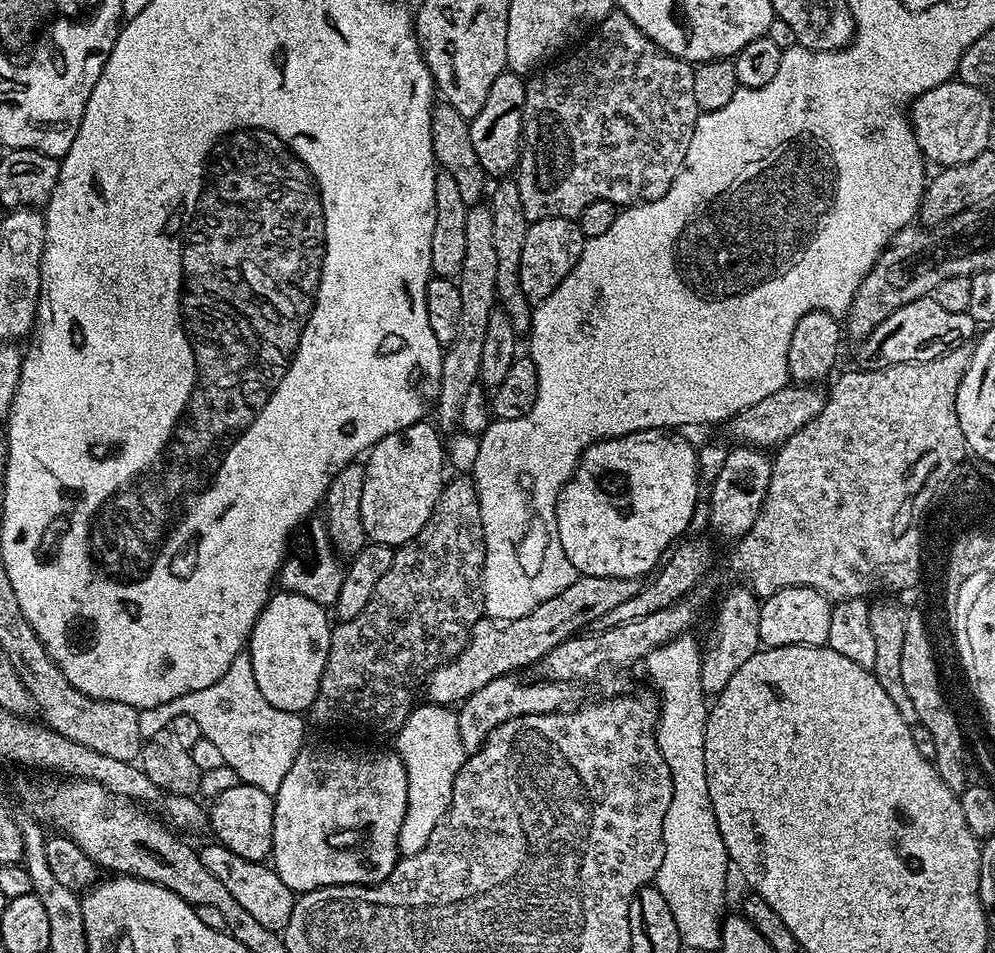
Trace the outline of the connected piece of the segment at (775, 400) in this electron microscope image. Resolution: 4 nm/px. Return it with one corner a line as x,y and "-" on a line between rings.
806,384
786,386
766,398
762,398
762,402
754,402
754,406
742,410
736,416
731,416
726,421
728,436
730,439
736,440
732,442
740,446
761,450
775,449
787,442
794,434
798,434
798,430
802,430
802,426
806,426
806,422
813,420
822,410
825,399
826,392
823,387

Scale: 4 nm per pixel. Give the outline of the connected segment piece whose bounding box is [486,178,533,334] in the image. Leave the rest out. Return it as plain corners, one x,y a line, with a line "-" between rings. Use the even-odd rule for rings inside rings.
497,179
491,185
490,195
487,197
486,203
490,210
490,218
494,221
494,251
498,253
496,299
499,307
510,318
510,326
514,326
517,334
524,334
532,326
533,305
522,294
522,286
518,278
518,266
522,262
522,242
530,222
526,218
526,210
522,210
522,198
518,194
515,179

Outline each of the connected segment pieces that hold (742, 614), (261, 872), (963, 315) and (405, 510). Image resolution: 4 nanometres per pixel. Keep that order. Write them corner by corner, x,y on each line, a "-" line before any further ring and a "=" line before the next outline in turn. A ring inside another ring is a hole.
740,586
741,588
732,588
724,596
724,601
720,604
720,609
716,612
716,625
712,628
712,641
706,644
700,657
702,666
702,690
705,697
715,698
719,696
720,691
734,678
736,671
741,668
751,656
761,651
760,642
760,605
761,601
752,593
751,588
=
211,842
205,848
199,849
200,861
226,890
248,911
254,919
266,926
266,930
283,933
285,926
290,922
290,914
294,914
297,893
289,881
278,878
276,869
264,862
238,858
234,850
222,846
218,842
=
931,298
911,300
906,306
894,310
894,314
886,317
869,336
863,337
859,341
860,349
857,350
856,356
860,359
859,367
864,370
885,369
895,364
926,362
938,358
943,352
950,351
951,348
967,345
977,335
977,332
978,325
974,322
974,318
970,318
968,311
951,312
945,310
944,307
938,306
938,302
934,302
=
435,423
411,424
394,434
386,434
386,438
379,440
367,453
362,486
362,526
371,543
386,544
395,550
410,542
410,538
426,526
446,483
446,444
439,434

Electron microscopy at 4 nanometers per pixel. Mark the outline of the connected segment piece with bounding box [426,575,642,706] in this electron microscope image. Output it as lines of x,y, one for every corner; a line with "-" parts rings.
577,575
575,582
566,586
566,590
562,590
562,594
554,594
554,598
546,598
546,602
542,602
542,606
534,606
534,610
530,610
530,614
522,614
522,618
513,620
481,618
470,629
470,635
463,650
455,658
447,660
445,664
441,664
429,674
426,681
427,699
434,704
456,706
466,698
470,698
470,694
482,690
482,686
486,686
486,682
494,682
499,676
519,673
519,668
528,668
531,664
532,667
539,665
540,659
546,654
550,654
550,650
554,650
554,646
591,629
596,620
602,618
602,614
606,614
606,610
614,610
617,606
622,606
622,602
634,598
634,594
638,594
641,587
640,580
631,580
630,578
598,578
597,576

